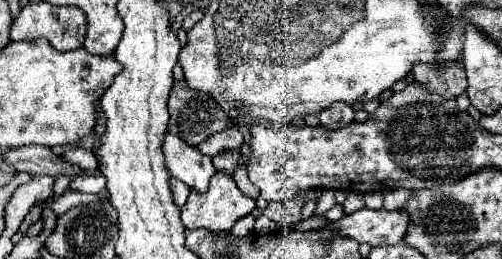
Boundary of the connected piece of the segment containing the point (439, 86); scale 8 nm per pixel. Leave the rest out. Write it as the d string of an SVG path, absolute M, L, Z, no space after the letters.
M461 63L445 65L415 65L413 77L417 83L425 85L429 93L455 99L467 89L467 77Z

